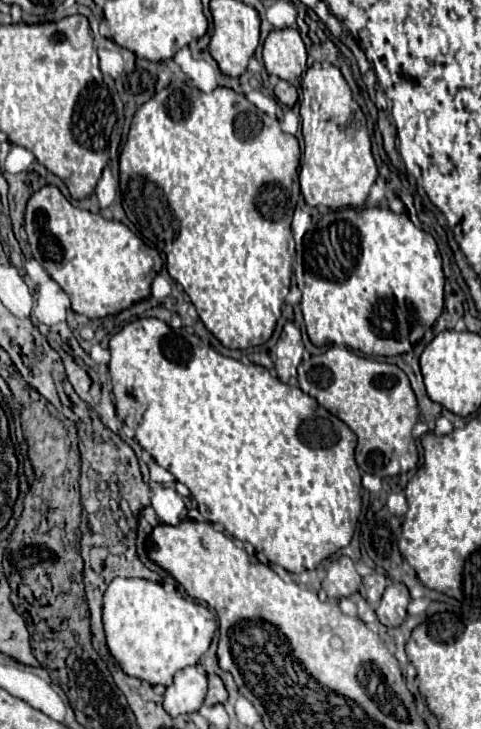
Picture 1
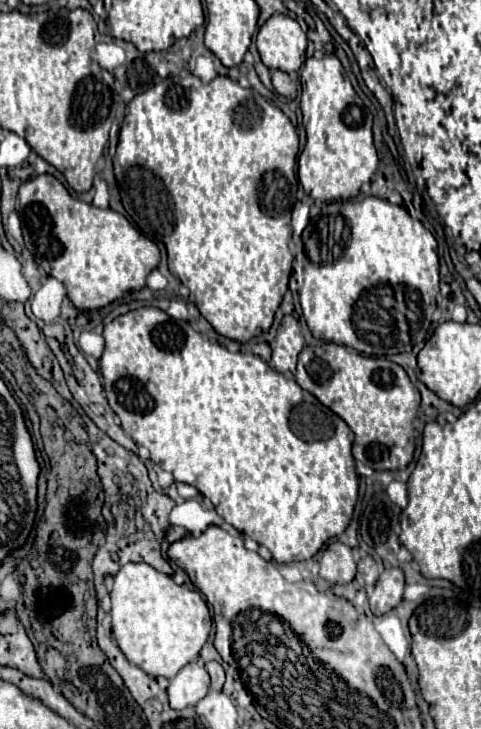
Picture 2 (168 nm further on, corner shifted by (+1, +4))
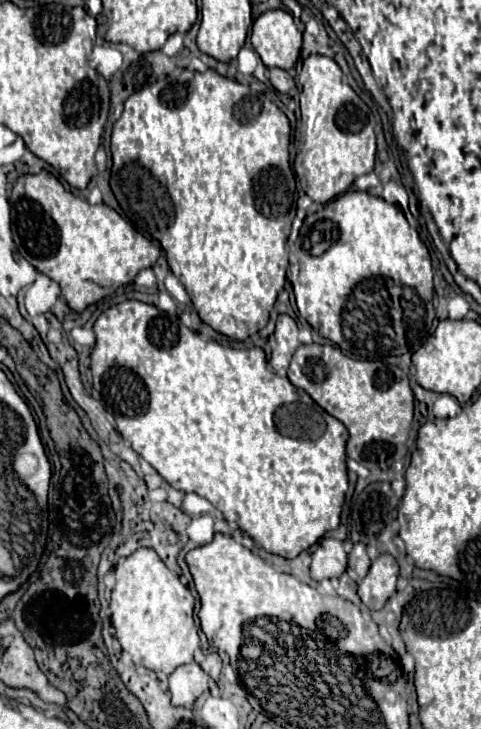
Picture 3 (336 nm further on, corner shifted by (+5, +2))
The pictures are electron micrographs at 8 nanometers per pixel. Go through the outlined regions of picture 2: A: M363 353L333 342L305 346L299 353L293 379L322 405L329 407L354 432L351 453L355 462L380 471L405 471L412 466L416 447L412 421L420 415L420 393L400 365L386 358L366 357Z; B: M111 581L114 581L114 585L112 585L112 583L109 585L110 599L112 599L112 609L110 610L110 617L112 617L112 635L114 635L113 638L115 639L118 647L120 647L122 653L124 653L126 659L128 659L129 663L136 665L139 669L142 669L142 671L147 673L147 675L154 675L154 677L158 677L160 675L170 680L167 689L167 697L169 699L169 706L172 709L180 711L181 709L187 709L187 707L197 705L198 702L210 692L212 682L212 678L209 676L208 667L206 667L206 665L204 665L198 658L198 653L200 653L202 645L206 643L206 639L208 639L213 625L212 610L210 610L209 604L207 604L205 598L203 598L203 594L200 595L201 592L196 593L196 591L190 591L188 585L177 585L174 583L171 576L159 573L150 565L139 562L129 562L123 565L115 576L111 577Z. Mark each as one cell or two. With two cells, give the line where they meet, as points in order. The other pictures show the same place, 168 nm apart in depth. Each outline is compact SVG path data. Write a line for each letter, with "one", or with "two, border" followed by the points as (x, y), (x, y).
A: one
B: two, border (199, 661), (192, 660), (188, 662), (169, 679)

